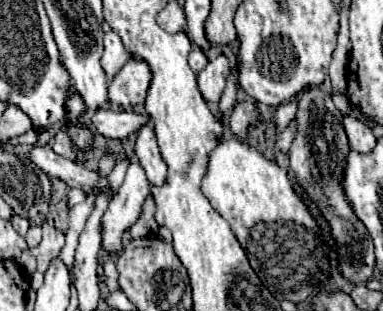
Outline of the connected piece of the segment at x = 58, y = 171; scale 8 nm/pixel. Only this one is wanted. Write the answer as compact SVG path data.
M35 146L35 148L31 148L27 152L27 158L37 168L41 168L45 174L63 180L71 188L83 190L85 194L91 194L95 186L99 186L101 192L107 190L107 180L105 178L101 178L97 172L91 172L85 166L81 166L81 164L69 160L69 158L57 156L49 146Z

